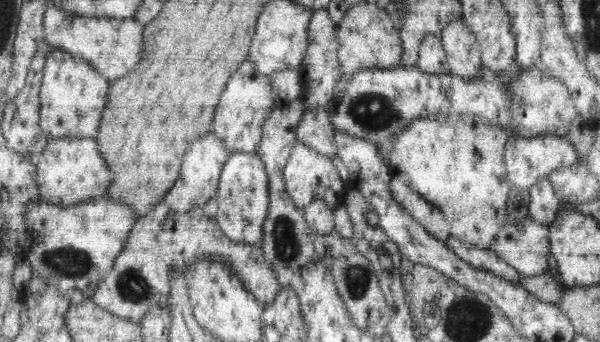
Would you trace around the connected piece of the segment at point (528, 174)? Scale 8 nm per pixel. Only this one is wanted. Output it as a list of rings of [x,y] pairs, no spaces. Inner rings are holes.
[[[546,135],[537,137],[510,136],[504,147],[504,163],[511,186],[529,190],[536,182],[547,179],[553,170],[580,163],[575,147],[565,139],[565,135]]]

